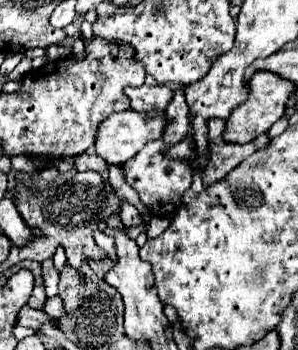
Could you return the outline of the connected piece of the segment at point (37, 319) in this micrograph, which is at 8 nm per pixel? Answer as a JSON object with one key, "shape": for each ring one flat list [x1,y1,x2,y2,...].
{"shape":[[25,304,23,310,21,310,21,314,19,314,19,318,17,318,17,324,19,324,19,326,27,326,27,328,31,328,35,334,39,334,43,324,53,324,53,326,57,328,59,320,57,320,57,318,51,318,51,316,49,316,47,312,43,312,43,310,35,310,35,308,31,308,31,306]]}

